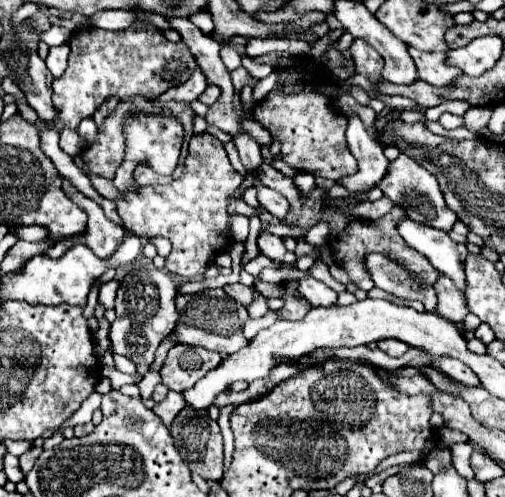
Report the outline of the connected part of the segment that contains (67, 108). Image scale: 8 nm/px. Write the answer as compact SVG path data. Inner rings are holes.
M85 28L85 30L77 30L69 38L69 46L71 46L69 66L63 76L53 80L53 104L61 110L61 122L65 122L65 126L69 126L73 130L79 126L81 120L91 118L105 100L117 98L119 102L127 102L135 96L153 100L159 94L167 92L169 88L185 84L187 78L191 78L191 74L197 68L193 62L193 56L189 54L189 48L183 42L169 42L155 28L147 28L147 30L139 30L139 32L135 32L135 30L109 32L109 30L101 30L101 28L91 28L91 30Z

